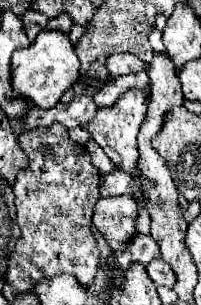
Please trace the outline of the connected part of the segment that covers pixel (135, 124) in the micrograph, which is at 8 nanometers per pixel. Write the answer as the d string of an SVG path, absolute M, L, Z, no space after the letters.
M128 89L124 95L120 95L116 99L116 103L108 109L98 109L96 117L86 123L88 133L92 135L92 139L104 149L104 153L110 157L110 161L120 167L122 171L136 175L134 177L134 185L132 185L132 199L136 201L138 209L146 209L146 187L150 187L152 183L148 179L142 177L142 171L138 169L138 147L136 147L136 135L142 127L142 123L146 121L146 111L148 111L148 103L146 103L146 95L142 89Z

